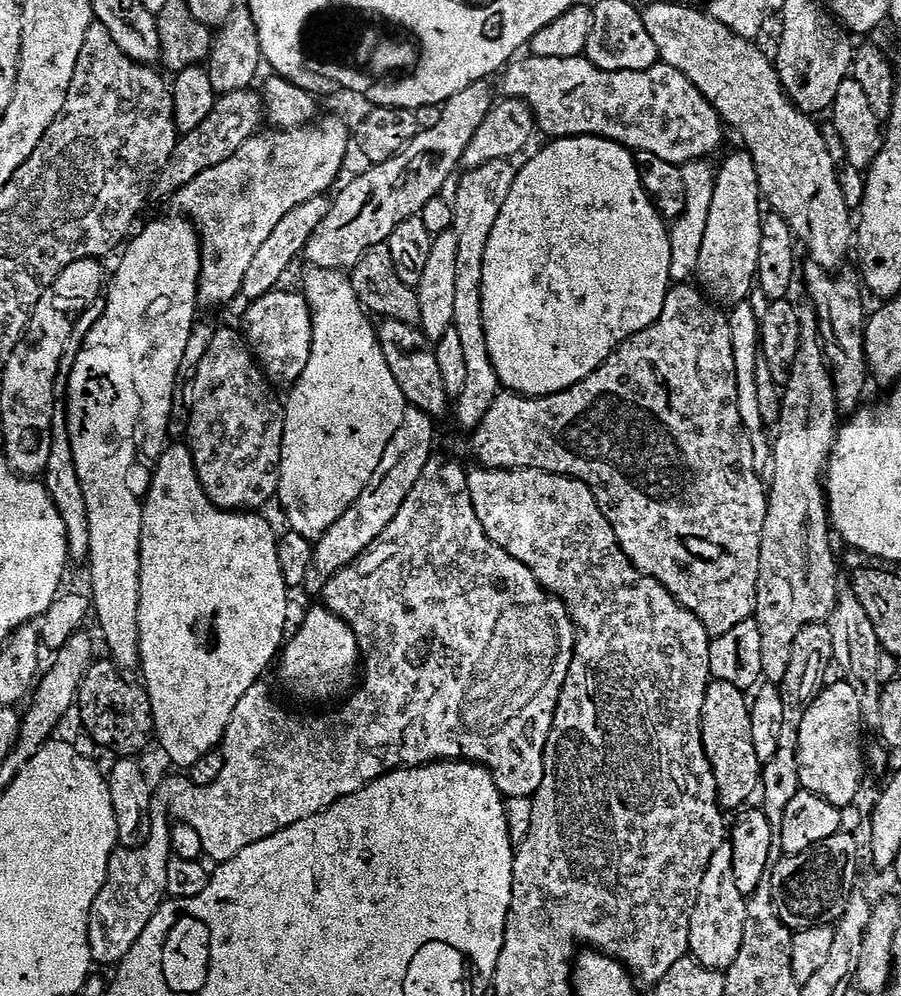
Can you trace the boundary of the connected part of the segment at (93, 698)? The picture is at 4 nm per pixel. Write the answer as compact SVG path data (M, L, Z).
M97 659L88 668L84 675L84 680L80 684L80 695L78 697L78 712L80 708L80 720L84 723L83 731L92 737L94 743L101 749L116 752L121 757L139 757L139 752L144 752L148 748L148 743L153 743L156 727L152 717L152 703L147 691L139 683L131 684L127 680L125 673L112 663L111 659Z

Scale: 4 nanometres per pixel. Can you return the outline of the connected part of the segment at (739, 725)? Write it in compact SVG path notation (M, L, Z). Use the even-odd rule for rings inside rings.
M713 679L706 690L706 702L702 706L702 718L700 719L700 733L704 742L706 758L712 764L712 773L716 778L716 791L720 794L721 809L736 808L740 810L749 802L752 795L757 795L762 784L762 765L758 754L754 752L754 734L752 733L752 709L745 689L738 686L730 686L730 682L722 682Z

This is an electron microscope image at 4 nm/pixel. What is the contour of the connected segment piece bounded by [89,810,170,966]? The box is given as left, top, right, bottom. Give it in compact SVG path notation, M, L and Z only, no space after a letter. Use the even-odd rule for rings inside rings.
M167 811L152 813L152 835L140 848L117 847L108 863L108 877L92 908L89 938L95 963L119 965L130 954L134 942L168 896L166 870L170 859L170 816Z

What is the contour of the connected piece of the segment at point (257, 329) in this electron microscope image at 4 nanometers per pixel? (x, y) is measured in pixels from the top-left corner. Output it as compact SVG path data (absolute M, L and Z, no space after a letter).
M277 290L247 305L248 313L244 316L243 335L252 349L252 355L261 370L273 385L295 385L310 362L312 349L312 311L308 301L299 291L284 292Z

